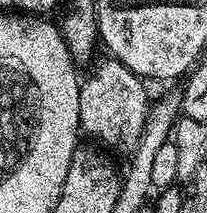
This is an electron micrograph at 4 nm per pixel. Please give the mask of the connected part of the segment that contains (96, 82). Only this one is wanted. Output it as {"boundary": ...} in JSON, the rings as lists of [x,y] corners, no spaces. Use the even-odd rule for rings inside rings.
{"boundary":[[[104,57],[80,85],[80,125],[85,136],[93,135],[112,147],[131,148],[140,139],[148,116],[150,98],[145,80],[116,59]]]}

